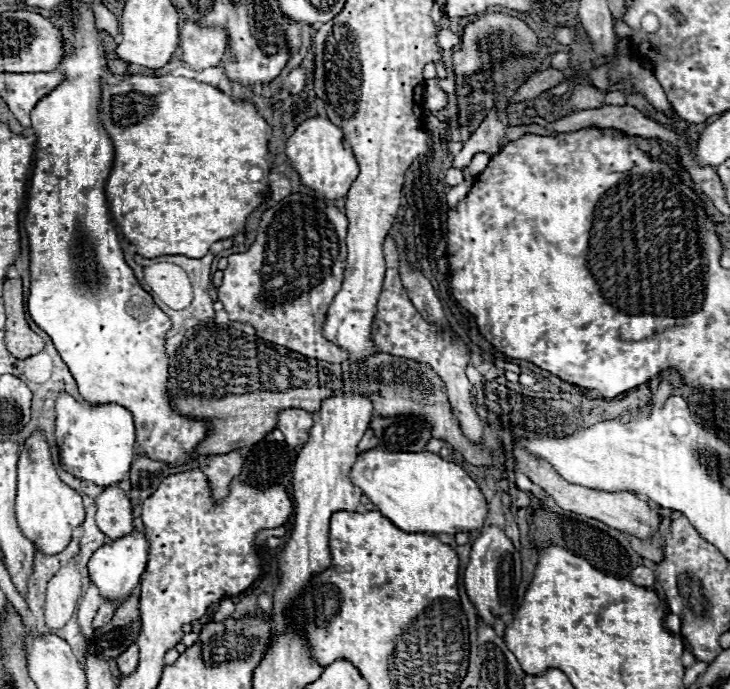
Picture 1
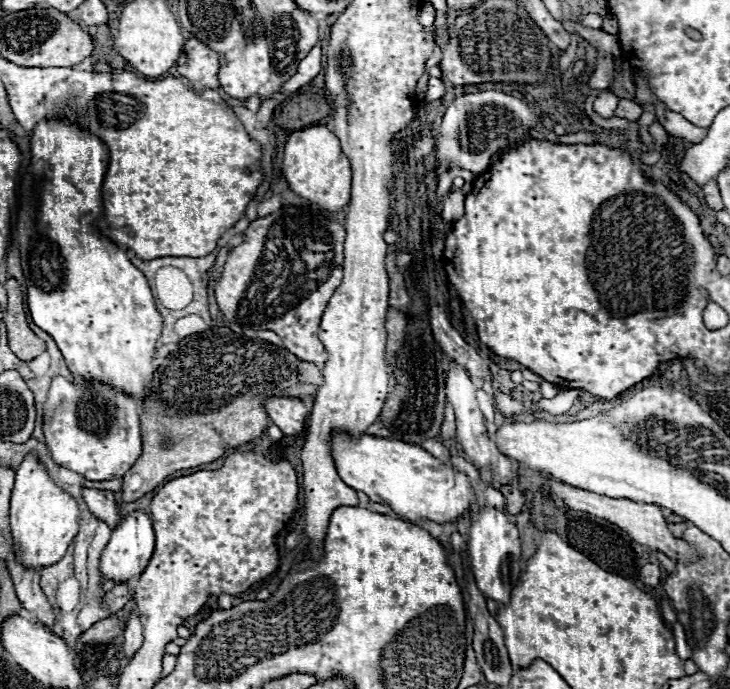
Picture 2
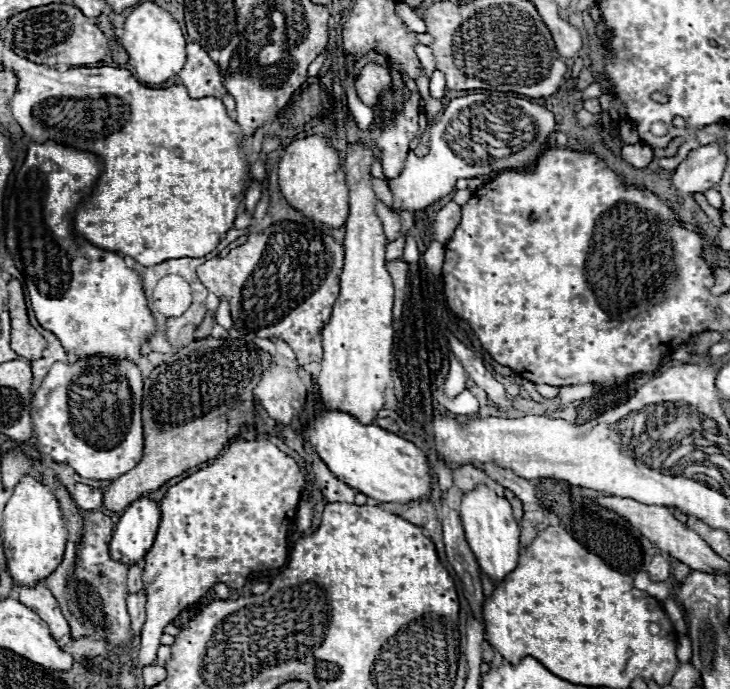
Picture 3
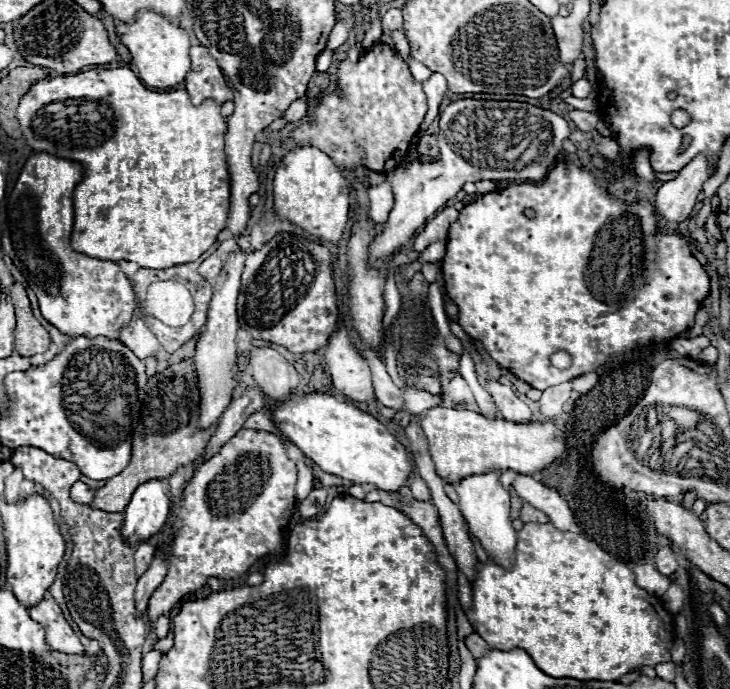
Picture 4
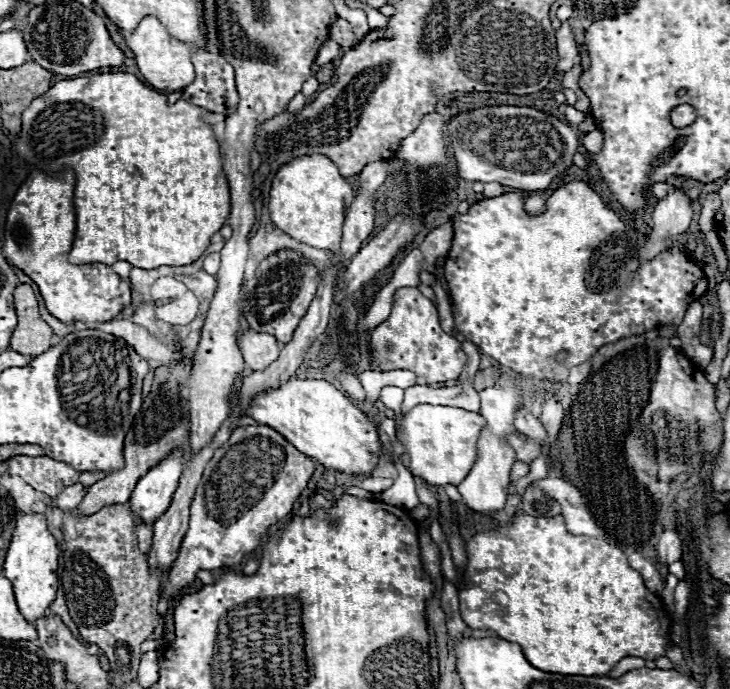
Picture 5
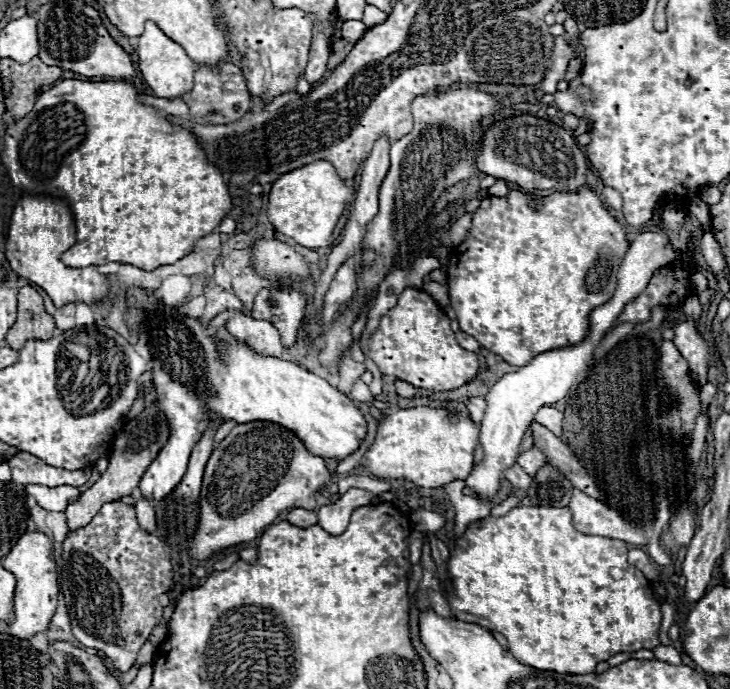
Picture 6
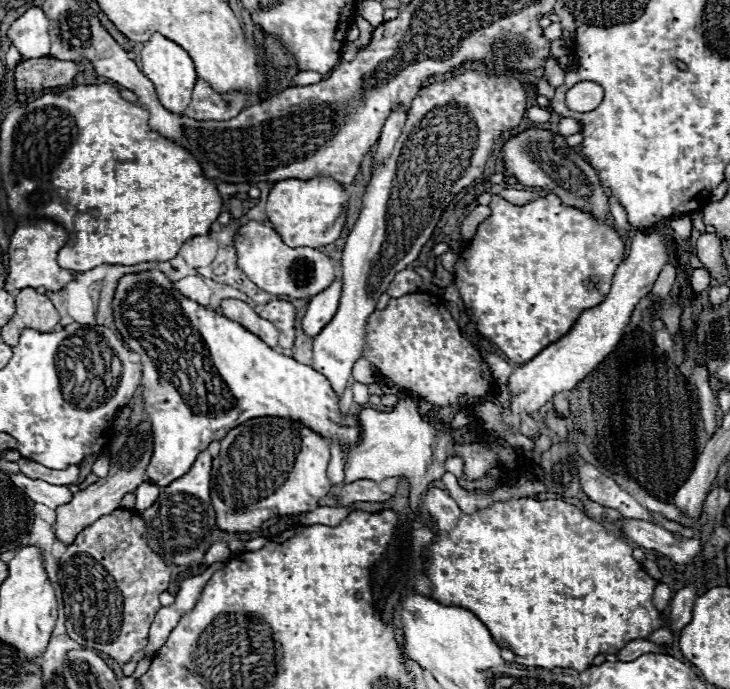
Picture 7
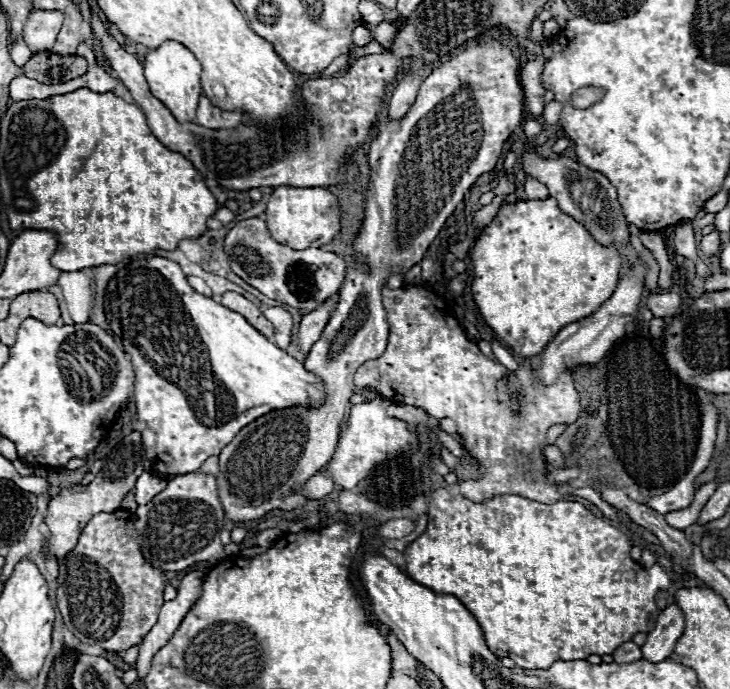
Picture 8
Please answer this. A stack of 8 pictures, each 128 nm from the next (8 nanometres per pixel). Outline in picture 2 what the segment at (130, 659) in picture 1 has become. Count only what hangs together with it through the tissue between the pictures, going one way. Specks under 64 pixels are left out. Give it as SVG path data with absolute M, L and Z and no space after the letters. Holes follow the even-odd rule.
M130 612L128 616L128 626L124 630L124 648L122 648L122 654L124 654L124 662L128 662L138 650L140 650L140 644L142 644L142 632L140 632L140 620L138 620L138 614L136 612Z

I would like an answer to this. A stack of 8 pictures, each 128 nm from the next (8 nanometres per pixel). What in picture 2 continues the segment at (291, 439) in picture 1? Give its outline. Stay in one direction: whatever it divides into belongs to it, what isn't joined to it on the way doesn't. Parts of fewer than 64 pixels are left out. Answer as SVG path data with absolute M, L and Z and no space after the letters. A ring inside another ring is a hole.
M268 396L264 400L264 408L272 422L286 436L298 436L304 430L304 424L308 420L308 406L304 404L304 400Z

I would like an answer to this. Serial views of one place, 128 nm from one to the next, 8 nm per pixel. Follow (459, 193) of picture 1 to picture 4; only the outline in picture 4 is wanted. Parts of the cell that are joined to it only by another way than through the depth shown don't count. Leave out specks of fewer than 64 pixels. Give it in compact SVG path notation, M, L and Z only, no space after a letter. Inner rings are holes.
M452 206L444 208L442 212L438 212L438 214L424 226L424 230L416 236L416 240L414 240L414 252L422 252L422 250L428 248L430 244L446 240L448 230L450 230L450 224L456 222L456 220L458 220L458 210L452 208Z

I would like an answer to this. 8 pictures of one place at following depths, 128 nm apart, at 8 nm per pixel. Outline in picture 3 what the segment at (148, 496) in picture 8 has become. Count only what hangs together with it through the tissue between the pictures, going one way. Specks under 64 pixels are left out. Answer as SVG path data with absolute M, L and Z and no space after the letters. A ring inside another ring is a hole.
M142 564L130 566L128 578L126 578L126 590L128 590L128 594L136 594L136 592L142 590L142 584L140 584L140 572L142 572Z

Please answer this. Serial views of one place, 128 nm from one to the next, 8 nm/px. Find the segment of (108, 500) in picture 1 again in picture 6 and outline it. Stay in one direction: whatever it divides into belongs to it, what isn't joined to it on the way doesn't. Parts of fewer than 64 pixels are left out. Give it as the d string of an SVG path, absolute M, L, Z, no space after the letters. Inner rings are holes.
M26 486L26 490L36 498L38 506L50 512L64 512L68 504L74 504L80 496L80 490L74 486L56 486L56 488Z

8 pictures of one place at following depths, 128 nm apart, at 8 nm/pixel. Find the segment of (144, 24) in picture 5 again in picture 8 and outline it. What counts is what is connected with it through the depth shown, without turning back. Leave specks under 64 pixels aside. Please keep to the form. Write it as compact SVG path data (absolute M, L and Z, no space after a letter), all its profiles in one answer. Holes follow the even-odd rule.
M174 40L162 42L158 48L150 50L144 60L144 76L150 84L152 94L158 100L162 100L166 104L166 108L180 122L194 120L194 116L196 116L196 104L202 94L200 70L202 70L200 62L192 56L192 52L188 52L188 48L184 48L180 42L174 42Z

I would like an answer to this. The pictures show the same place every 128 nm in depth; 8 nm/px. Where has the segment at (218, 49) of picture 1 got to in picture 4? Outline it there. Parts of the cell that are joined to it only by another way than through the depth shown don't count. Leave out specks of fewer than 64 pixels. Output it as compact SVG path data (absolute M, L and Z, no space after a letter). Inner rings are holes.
M192 46L190 58L192 58L192 66L184 78L184 86L192 102L200 104L206 98L210 98L216 100L218 104L224 104L226 100L232 100L232 90L226 84L216 60L208 54L208 48Z

